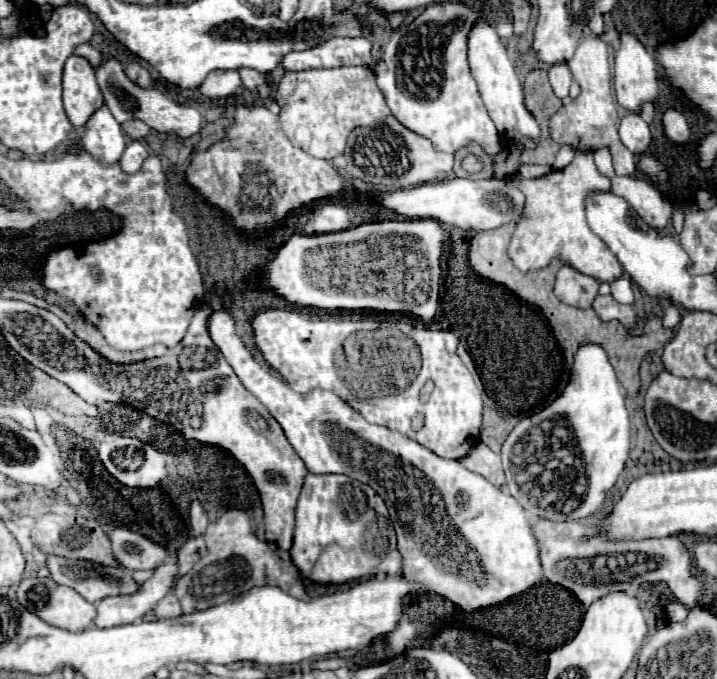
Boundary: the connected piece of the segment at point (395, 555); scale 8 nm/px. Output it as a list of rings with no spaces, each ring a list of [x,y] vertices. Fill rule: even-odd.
[[[397,550],[389,552],[379,564],[379,572],[387,576],[397,576],[401,572],[401,554]]]

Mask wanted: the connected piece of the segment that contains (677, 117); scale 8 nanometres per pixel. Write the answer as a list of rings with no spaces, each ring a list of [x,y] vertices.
[[[667,110],[665,116],[667,116],[667,138],[675,144],[687,142],[691,136],[691,130],[689,130],[685,116],[677,110]]]

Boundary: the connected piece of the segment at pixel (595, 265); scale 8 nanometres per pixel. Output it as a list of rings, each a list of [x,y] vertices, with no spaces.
[[[577,152],[573,162],[567,168],[549,172],[547,176],[541,176],[541,178],[535,178],[535,180],[525,180],[525,178],[517,176],[517,188],[525,194],[525,216],[517,222],[517,228],[513,232],[513,238],[511,238],[511,244],[509,244],[509,250],[507,250],[507,256],[511,258],[511,262],[517,270],[521,270],[521,272],[543,270],[553,260],[561,260],[563,264],[569,264],[577,272],[593,276],[599,282],[613,282],[619,276],[623,276],[623,268],[617,262],[615,254],[607,248],[607,244],[597,234],[593,234],[589,230],[587,220],[585,220],[585,200],[587,200],[587,196],[591,196],[593,192],[609,192],[611,190],[609,178],[605,178],[597,172],[591,152]]]

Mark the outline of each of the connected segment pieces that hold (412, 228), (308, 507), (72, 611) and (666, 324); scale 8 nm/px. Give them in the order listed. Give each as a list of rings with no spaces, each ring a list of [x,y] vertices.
[[[389,220],[389,222],[375,222],[375,224],[361,224],[351,230],[335,232],[335,234],[319,234],[319,236],[301,236],[293,234],[289,242],[285,242],[279,252],[275,254],[273,262],[269,262],[263,270],[263,288],[273,290],[275,294],[283,296],[285,300],[297,304],[297,306],[313,306],[321,310],[387,310],[387,312],[411,312],[425,322],[429,322],[435,316],[435,302],[439,304],[439,280],[441,280],[441,266],[439,266],[439,256],[443,244],[449,242],[449,232],[447,228],[437,222],[437,220]]]
[[[307,474],[297,502],[291,558],[305,578],[319,584],[343,584],[369,576],[389,552],[395,530],[383,498],[367,484],[345,474]]]
[[[25,578],[17,588],[17,600],[25,608],[29,608],[29,612],[37,614],[47,624],[57,626],[57,628],[65,628],[71,632],[79,632],[79,630],[89,628],[95,618],[95,604],[89,604],[73,588],[61,586],[61,584],[53,582],[51,578]]]
[[[671,304],[671,306],[665,310],[665,316],[663,316],[663,328],[671,328],[671,330],[673,330],[673,328],[677,328],[679,320],[681,320],[679,306]]]

